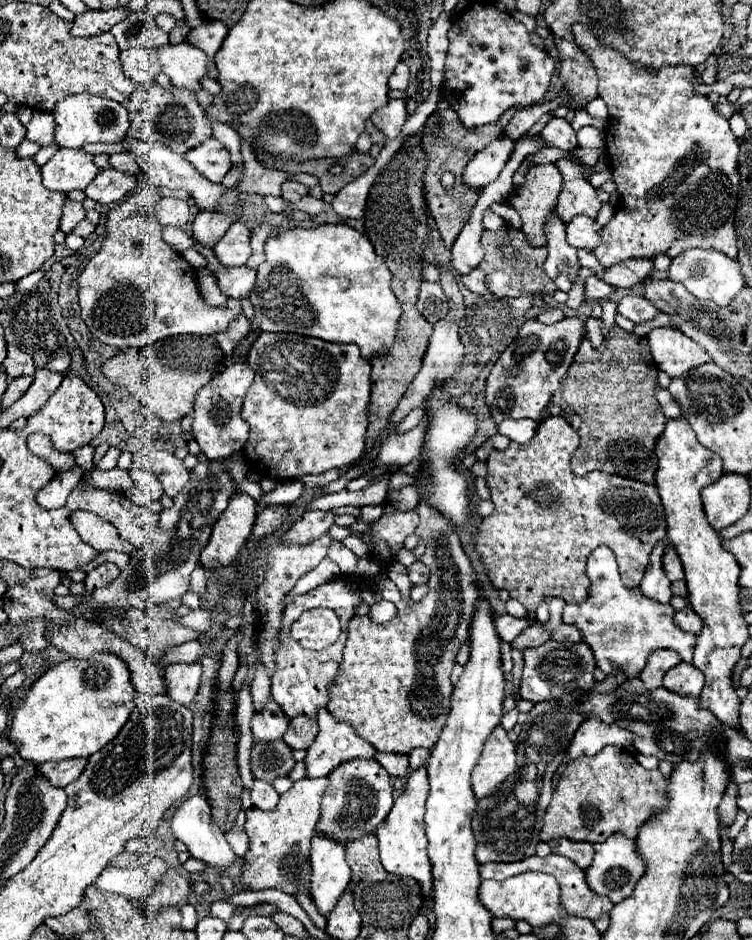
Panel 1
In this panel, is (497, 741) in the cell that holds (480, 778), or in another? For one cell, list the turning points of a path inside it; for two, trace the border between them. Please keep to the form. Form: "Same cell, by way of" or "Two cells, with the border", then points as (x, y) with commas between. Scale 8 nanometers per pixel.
Same cell, by way of (492, 760)

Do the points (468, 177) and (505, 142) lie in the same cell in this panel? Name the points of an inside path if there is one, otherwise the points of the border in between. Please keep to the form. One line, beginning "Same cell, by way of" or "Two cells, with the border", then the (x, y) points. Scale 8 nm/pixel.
Same cell, by way of (492, 165)

